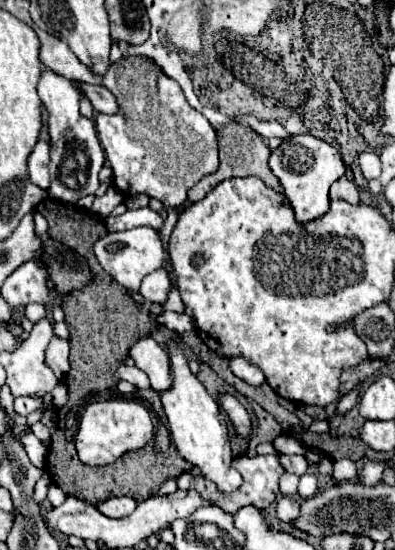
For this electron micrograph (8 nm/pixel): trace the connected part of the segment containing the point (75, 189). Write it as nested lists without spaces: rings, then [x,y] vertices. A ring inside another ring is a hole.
[[[46,69],[38,81],[38,95],[48,109],[48,131],[50,131],[50,197],[74,205],[78,199],[96,193],[100,181],[98,173],[106,161],[104,149],[100,147],[94,121],[80,115],[78,103],[80,93],[74,83],[50,69]]]

